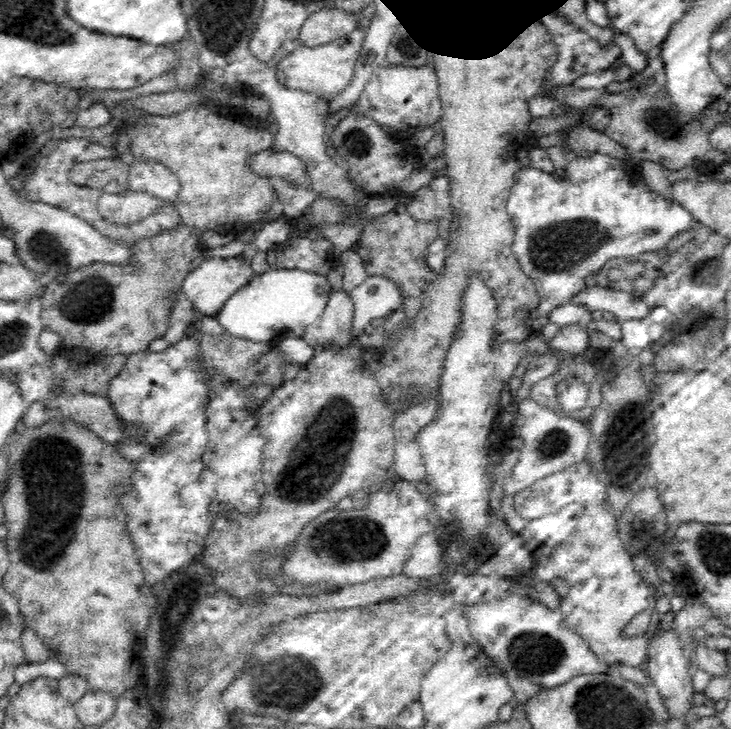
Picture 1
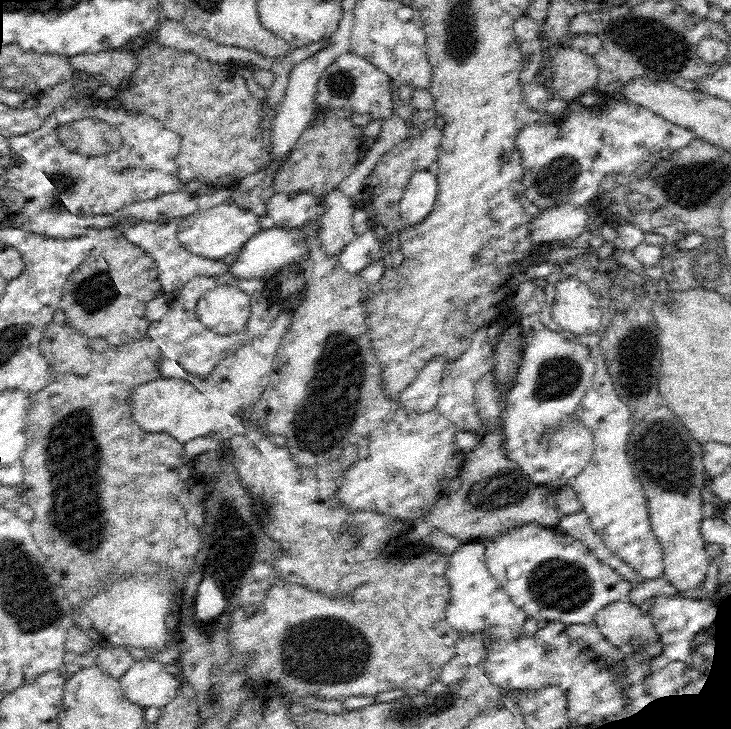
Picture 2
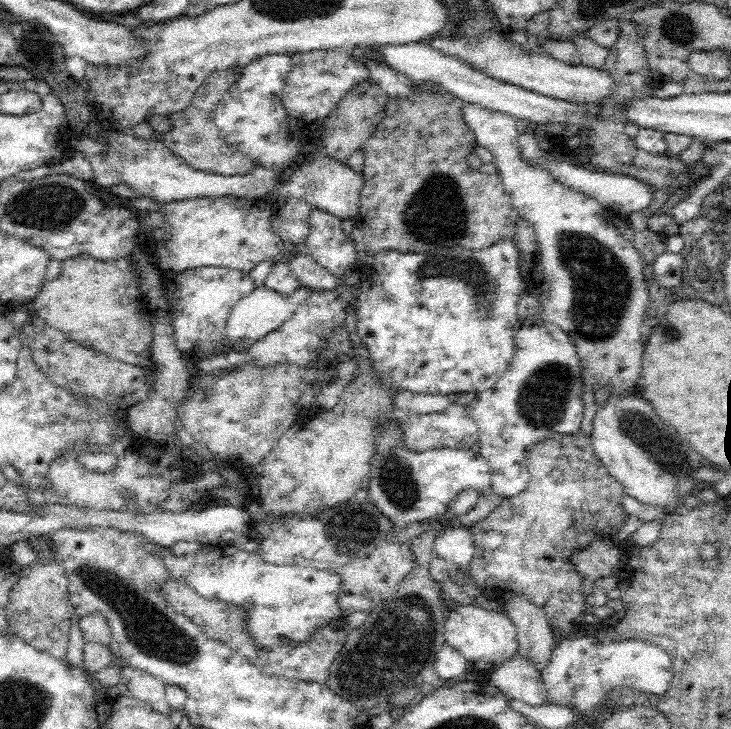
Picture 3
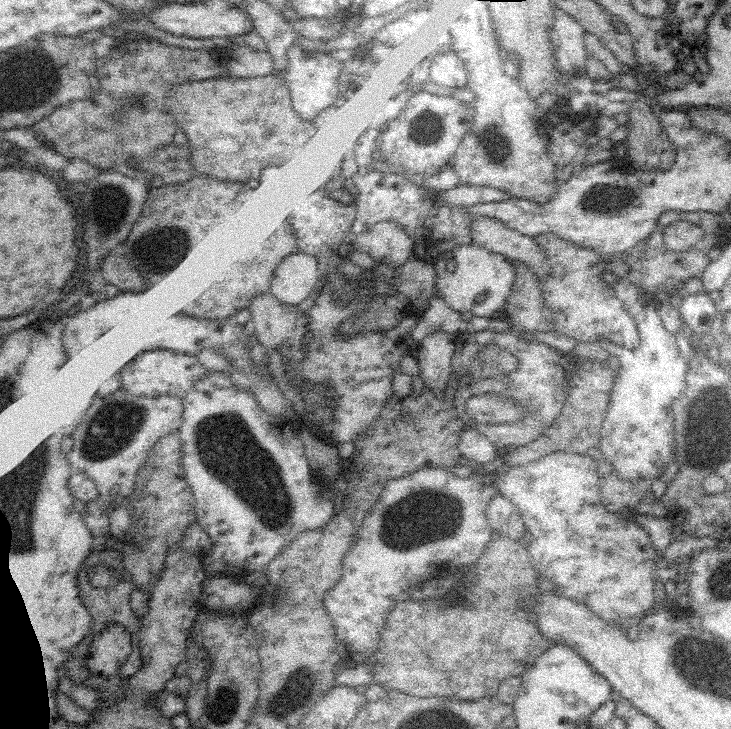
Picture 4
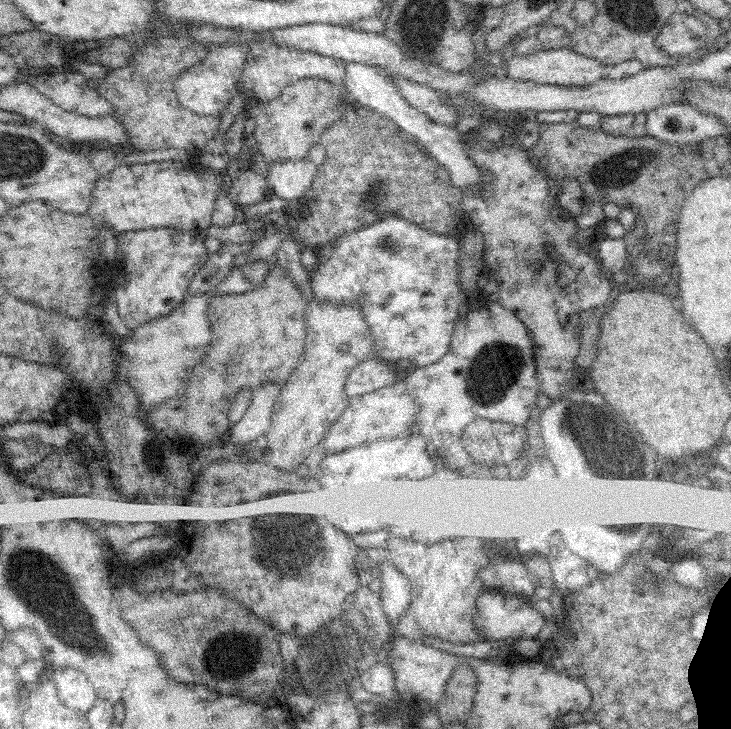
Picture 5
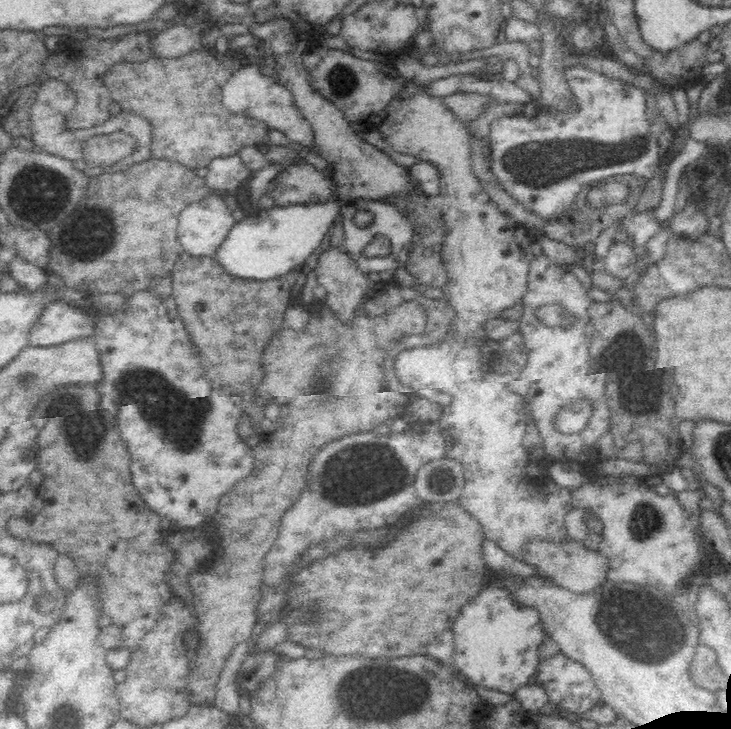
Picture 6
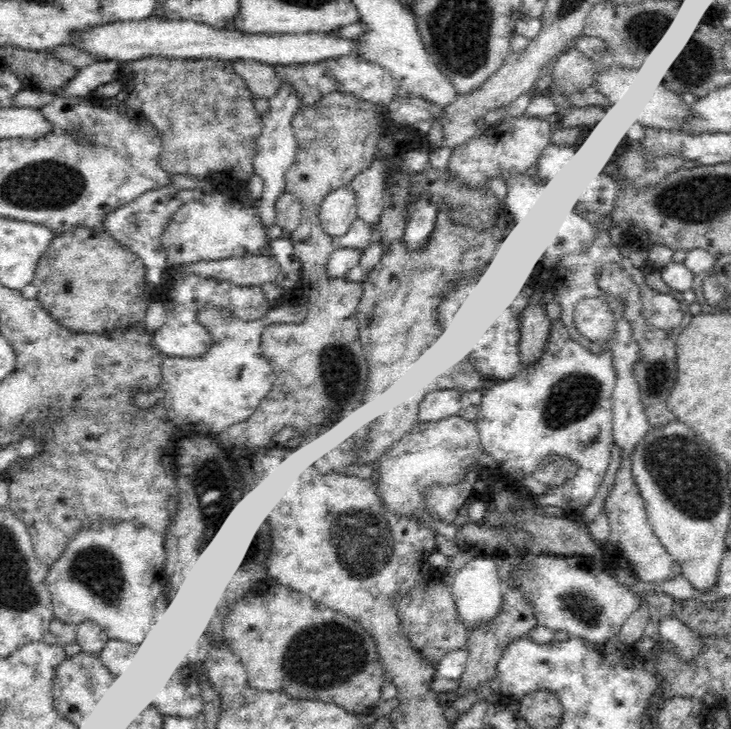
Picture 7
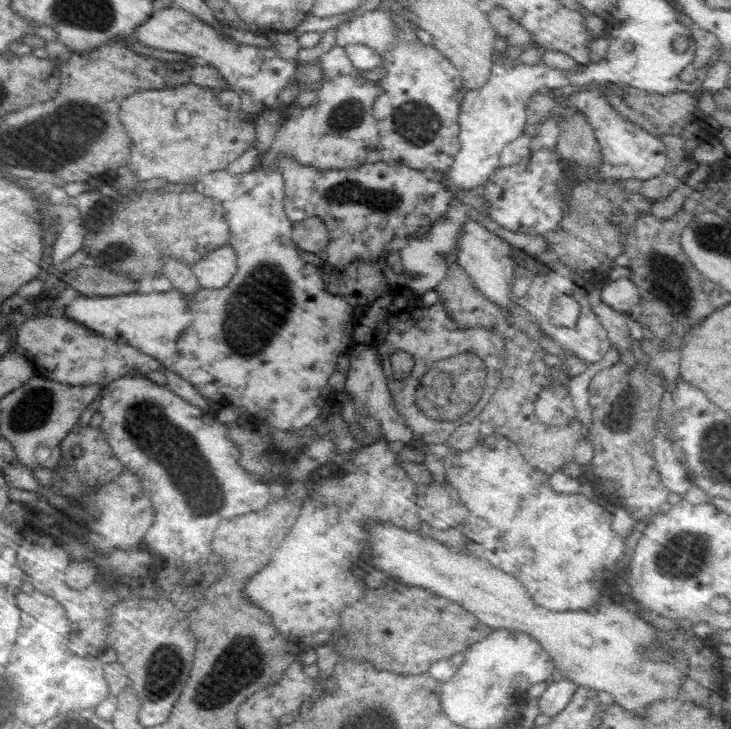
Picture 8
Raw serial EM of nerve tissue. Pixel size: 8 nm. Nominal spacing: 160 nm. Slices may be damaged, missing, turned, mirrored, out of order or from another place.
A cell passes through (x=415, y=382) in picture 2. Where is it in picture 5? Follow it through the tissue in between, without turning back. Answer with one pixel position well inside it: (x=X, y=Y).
(x=366, y=378)

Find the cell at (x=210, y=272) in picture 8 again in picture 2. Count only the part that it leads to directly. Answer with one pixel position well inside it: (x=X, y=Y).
(x=218, y=234)

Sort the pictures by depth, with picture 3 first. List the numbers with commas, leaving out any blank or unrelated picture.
3, 5, 7, 2, 1, 6, 4, 8

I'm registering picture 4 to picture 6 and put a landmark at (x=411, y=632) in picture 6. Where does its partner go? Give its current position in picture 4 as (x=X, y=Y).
(x=479, y=675)

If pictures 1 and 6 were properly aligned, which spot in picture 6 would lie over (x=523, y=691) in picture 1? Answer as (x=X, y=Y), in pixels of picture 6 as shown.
(x=556, y=610)

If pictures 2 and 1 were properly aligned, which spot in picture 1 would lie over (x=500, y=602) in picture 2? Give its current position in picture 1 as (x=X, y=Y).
(x=474, y=668)

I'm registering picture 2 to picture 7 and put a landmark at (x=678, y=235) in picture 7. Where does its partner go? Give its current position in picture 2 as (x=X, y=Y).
(x=654, y=212)

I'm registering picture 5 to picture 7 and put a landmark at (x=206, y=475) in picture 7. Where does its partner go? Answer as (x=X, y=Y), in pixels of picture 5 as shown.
(x=153, y=467)

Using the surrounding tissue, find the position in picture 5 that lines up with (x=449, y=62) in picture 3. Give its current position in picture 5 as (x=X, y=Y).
(x=407, y=53)

